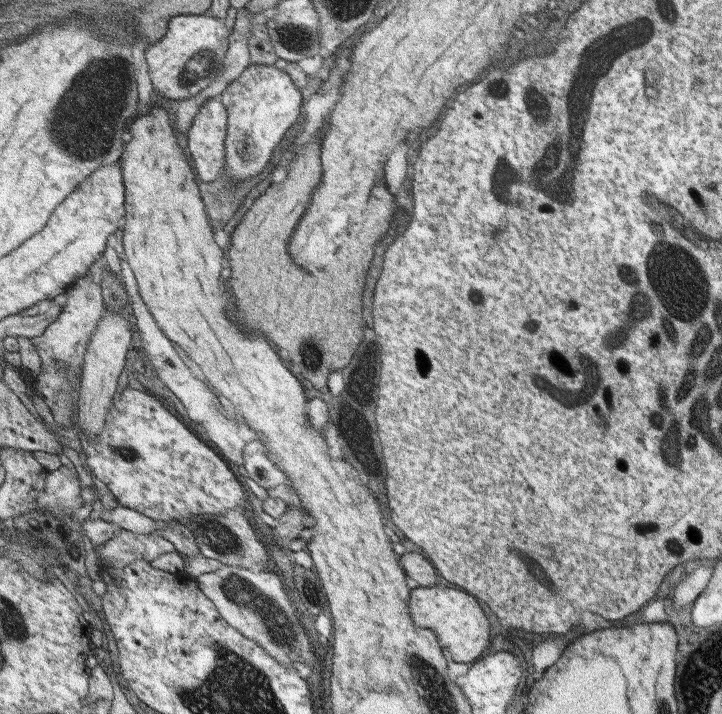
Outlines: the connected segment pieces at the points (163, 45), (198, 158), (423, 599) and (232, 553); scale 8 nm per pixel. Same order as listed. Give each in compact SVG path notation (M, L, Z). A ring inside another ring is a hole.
M181 12L173 15L163 37L156 44L143 48L154 92L161 92L174 102L200 92L218 73L229 40L230 30L225 27L224 20L209 13Z
M219 98L201 103L187 133L187 152L200 182L215 181L225 164L227 111Z
M415 587L412 590L410 598L408 598L408 610L411 612L411 619L415 622L417 627L425 627L432 630L438 637L439 646L444 652L449 653L453 662L471 663L478 660L481 652L489 646L489 622L483 614L483 610L479 608L477 600L473 595L463 591L448 588L448 587Z
M228 510L225 514L198 514L192 516L186 527L192 532L200 554L222 565L249 569L262 567L269 560L263 543L255 538L253 528L239 511Z

